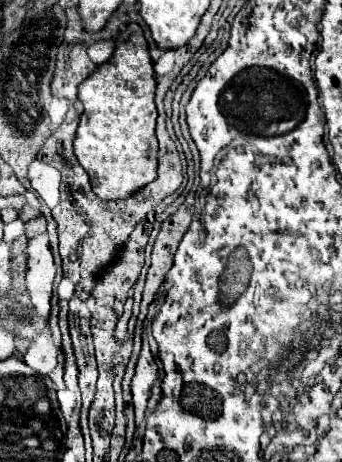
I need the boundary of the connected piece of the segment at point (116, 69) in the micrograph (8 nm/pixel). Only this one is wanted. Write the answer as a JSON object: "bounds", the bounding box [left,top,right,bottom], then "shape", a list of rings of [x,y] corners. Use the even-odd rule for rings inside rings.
{"bounds":[74,23,158,201],"shape":[[[130,23],[126,31],[118,37],[110,61],[100,65],[78,87],[78,99],[84,105],[84,113],[80,115],[80,125],[74,139],[74,153],[78,157],[78,163],[88,173],[94,193],[104,201],[126,199],[156,179],[158,141],[156,141],[154,91],[156,91],[156,75],[154,75],[154,63],[148,55],[148,43],[144,39],[140,25]]]}

